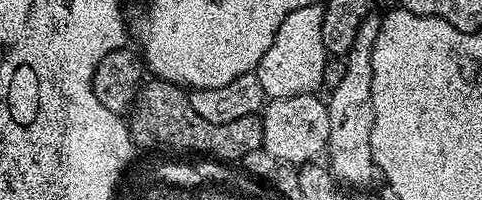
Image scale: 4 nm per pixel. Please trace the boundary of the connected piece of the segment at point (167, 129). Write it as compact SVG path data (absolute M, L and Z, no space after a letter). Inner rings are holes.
M148 78L140 86L143 100L139 100L135 111L135 139L143 144L171 144L186 147L199 157L210 157L216 161L242 161L245 153L260 150L263 145L263 120L258 114L240 117L225 124L205 121L190 104L189 94L178 83L164 79Z

